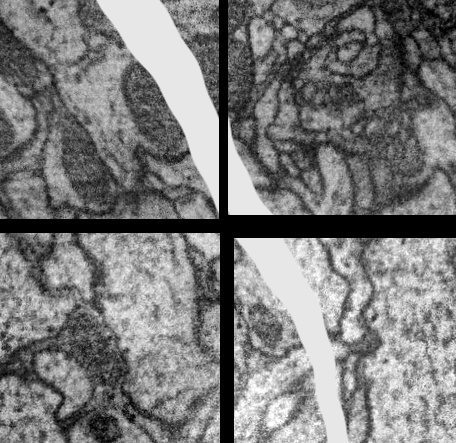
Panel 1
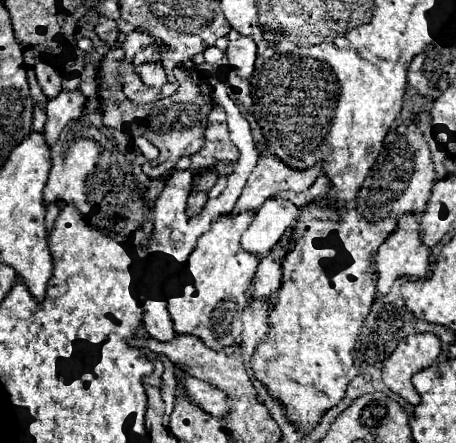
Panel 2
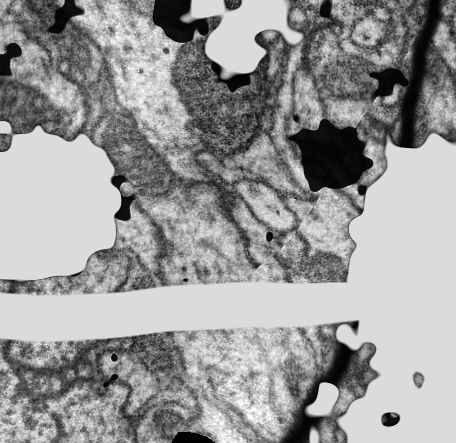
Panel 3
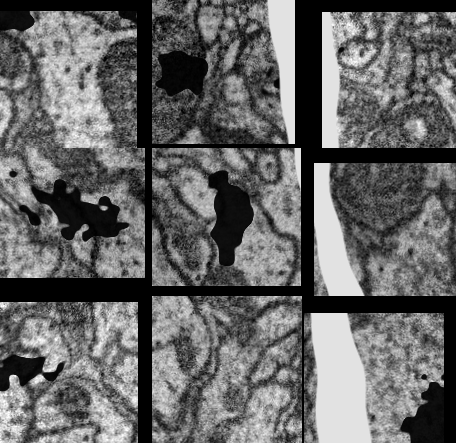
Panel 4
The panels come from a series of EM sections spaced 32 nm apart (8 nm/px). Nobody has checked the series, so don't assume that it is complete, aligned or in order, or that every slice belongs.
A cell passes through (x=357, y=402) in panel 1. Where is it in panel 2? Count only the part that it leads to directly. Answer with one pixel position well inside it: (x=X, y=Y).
(x=161, y=442)

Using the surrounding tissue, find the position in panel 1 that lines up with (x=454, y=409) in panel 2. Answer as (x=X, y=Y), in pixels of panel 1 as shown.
(x=22, y=428)

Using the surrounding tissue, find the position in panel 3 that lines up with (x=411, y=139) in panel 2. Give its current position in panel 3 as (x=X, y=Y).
(x=105, y=123)

